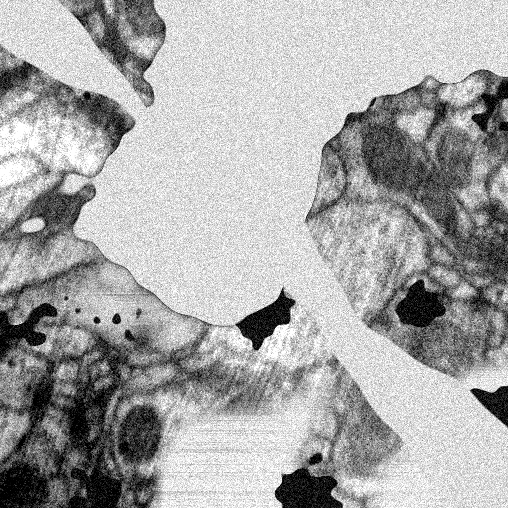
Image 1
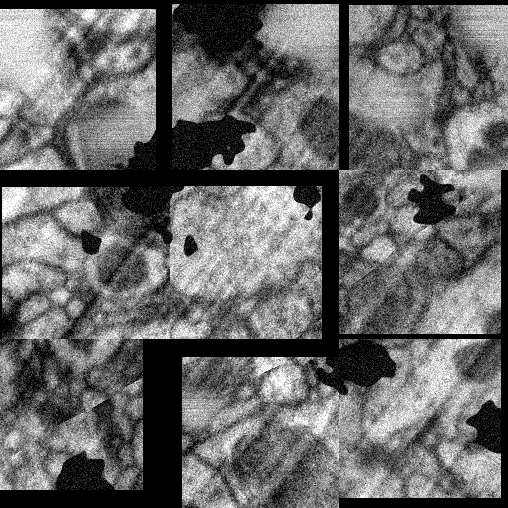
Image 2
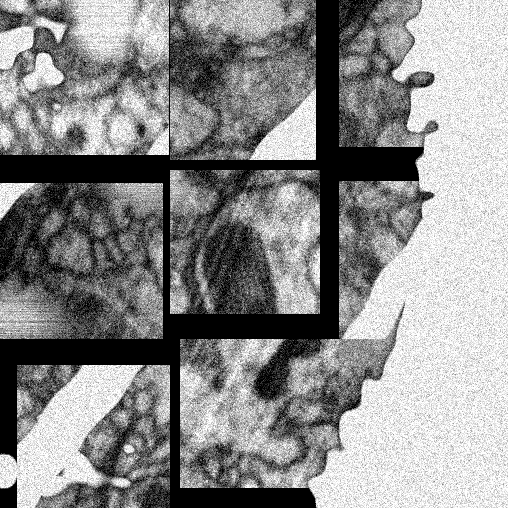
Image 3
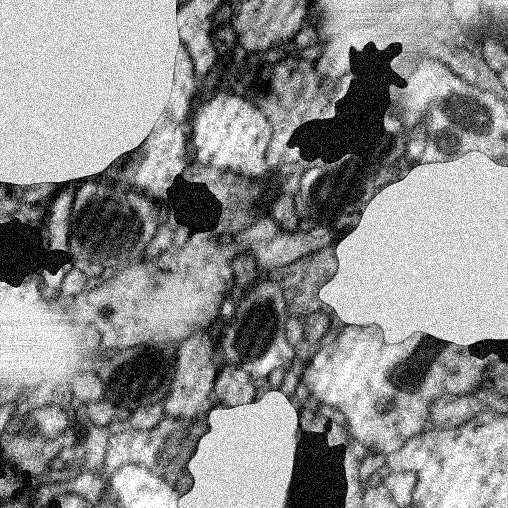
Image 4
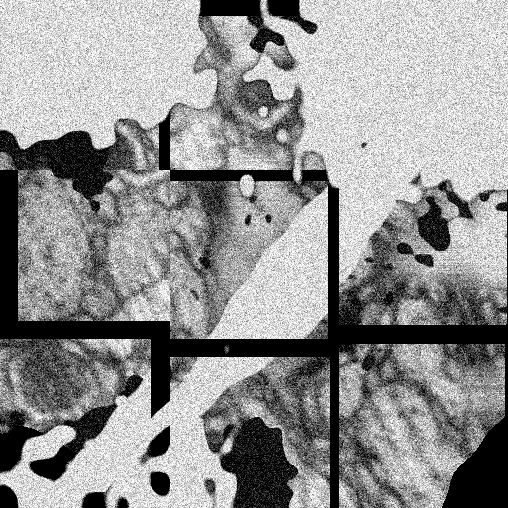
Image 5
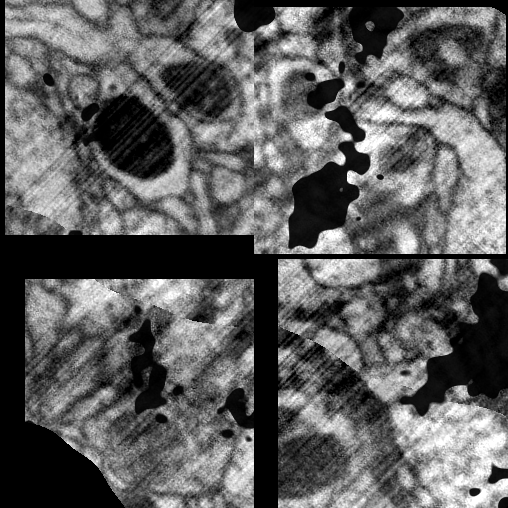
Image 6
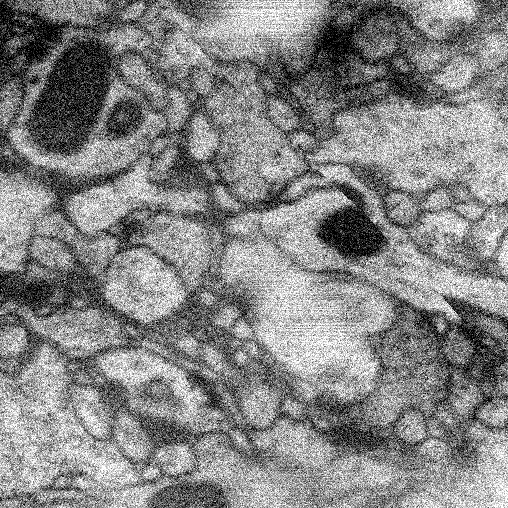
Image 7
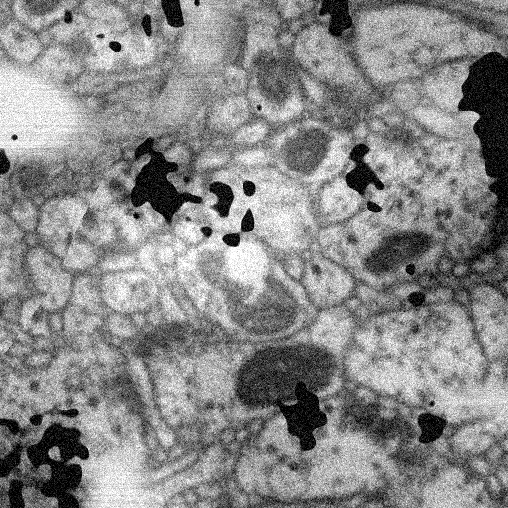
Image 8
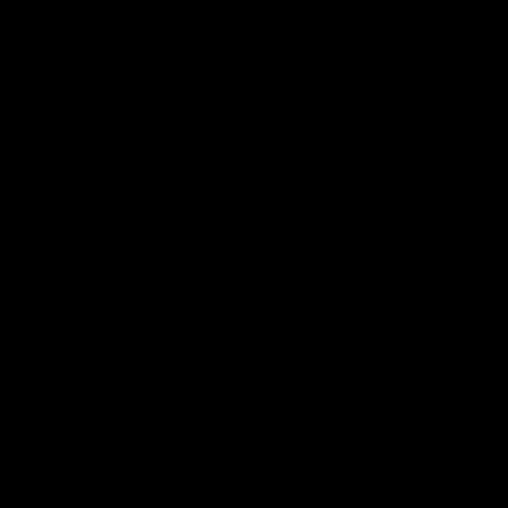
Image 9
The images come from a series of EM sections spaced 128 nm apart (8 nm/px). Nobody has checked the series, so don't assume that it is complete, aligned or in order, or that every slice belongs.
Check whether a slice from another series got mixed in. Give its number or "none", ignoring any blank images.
8

